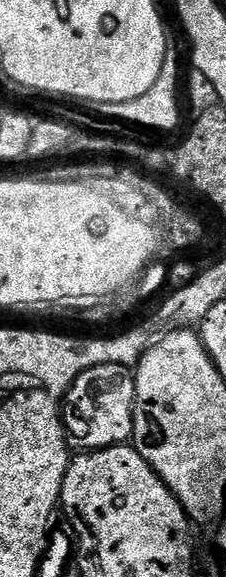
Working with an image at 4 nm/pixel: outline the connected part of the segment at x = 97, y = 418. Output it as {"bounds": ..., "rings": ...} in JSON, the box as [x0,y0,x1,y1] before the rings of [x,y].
{"bounds":[62,365,134,451],"rings":[[[96,365],[76,377],[62,405],[62,421],[67,436],[86,451],[103,451],[106,447],[121,447],[131,442],[134,434],[134,376],[120,365]]]}

